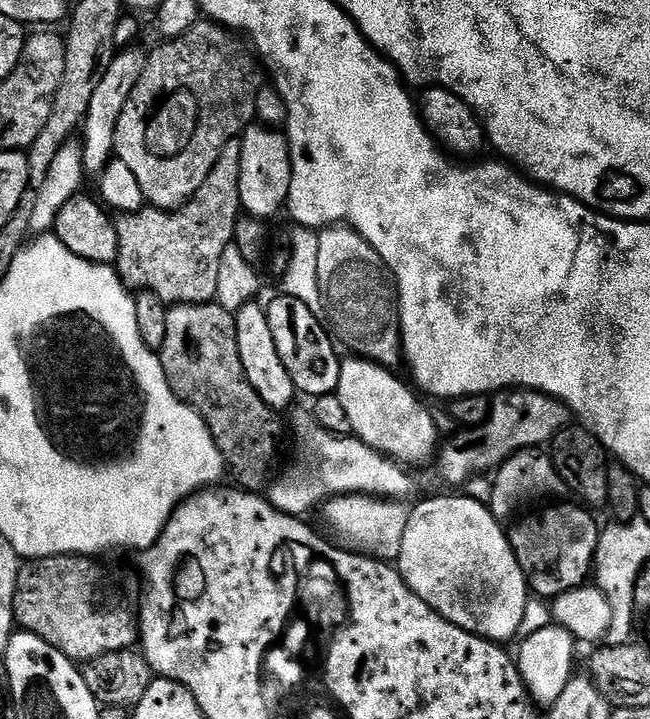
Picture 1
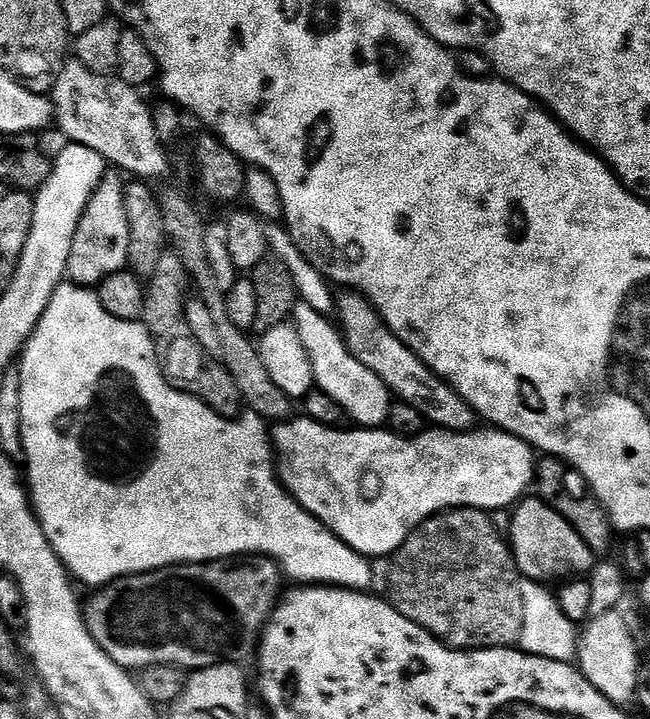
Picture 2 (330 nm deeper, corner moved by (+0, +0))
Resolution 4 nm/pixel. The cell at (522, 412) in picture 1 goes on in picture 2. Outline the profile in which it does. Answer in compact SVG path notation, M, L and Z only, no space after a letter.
M307 418L289 419L287 422L280 422L271 429L272 446L278 465L278 475L281 484L285 485L295 500L306 509L315 520L320 521L324 527L329 528L334 535L342 538L346 546L350 546L361 556L369 558L388 558L392 553L399 550L402 542L412 531L421 524L423 520L428 520L440 512L447 512L449 508L483 508L485 510L508 510L513 507L525 495L524 492L533 487L536 474L537 457L534 455L532 445L527 444L522 438L512 436L508 432L502 432L495 426L480 426L475 430L466 432L445 432L443 430L425 430L419 436L407 437L397 436L391 430L381 430L378 428L357 427L356 432L344 432L340 428L328 428L324 424L319 424Z

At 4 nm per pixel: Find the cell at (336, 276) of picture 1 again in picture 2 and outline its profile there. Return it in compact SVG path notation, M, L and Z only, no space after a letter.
M344 290L335 297L334 316L344 337L348 353L366 370L374 370L396 400L412 404L429 425L445 432L466 432L478 424L476 412L438 374L434 374L401 340L389 330L386 322L368 298L355 290Z

